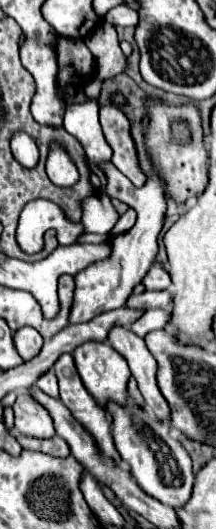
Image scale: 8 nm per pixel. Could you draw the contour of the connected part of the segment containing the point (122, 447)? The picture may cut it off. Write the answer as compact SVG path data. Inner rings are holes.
M130 397L126 405L108 401L104 407L106 415L112 423L112 439L120 457L130 465L130 471L136 483L152 497L162 501L168 507L180 507L190 499L194 473L192 473L192 459L188 451L182 447L178 439L170 435L168 421L156 419L144 407L136 405Z

